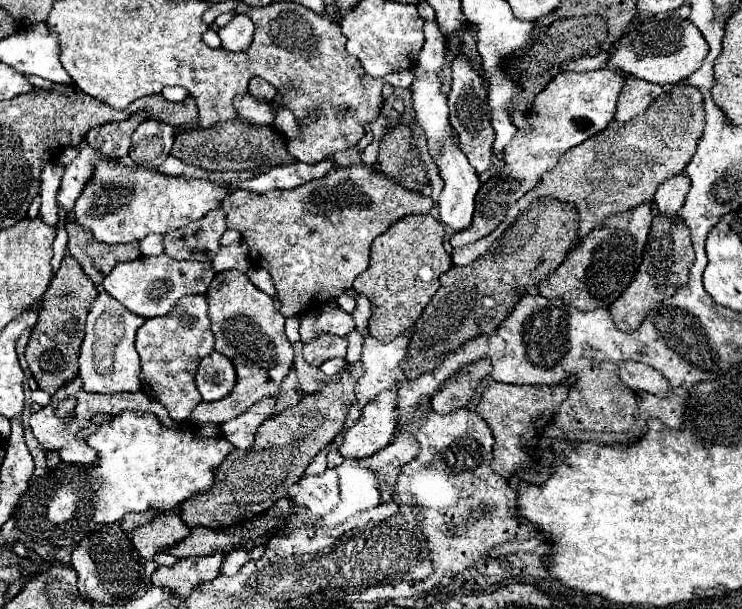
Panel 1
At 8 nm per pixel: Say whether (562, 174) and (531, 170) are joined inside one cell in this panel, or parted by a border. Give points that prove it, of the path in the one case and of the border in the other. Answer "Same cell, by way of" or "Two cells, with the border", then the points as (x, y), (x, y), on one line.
Two cells, with the border (513, 205), (525, 193), (528, 193), (537, 185), (543, 173), (554, 169), (554, 166), (558, 163), (558, 158), (565, 151), (575, 148), (584, 141)

